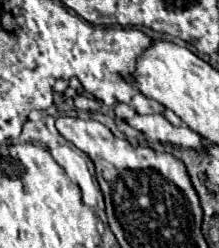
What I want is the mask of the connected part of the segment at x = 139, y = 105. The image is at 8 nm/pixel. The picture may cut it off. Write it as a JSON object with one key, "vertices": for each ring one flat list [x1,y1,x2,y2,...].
{"vertices":[[136,94,134,98,132,98,132,102,130,102,130,106,138,112,138,114,162,114,166,108,160,104,160,102,156,102,156,100,150,100,150,98,146,98,144,94]]}

